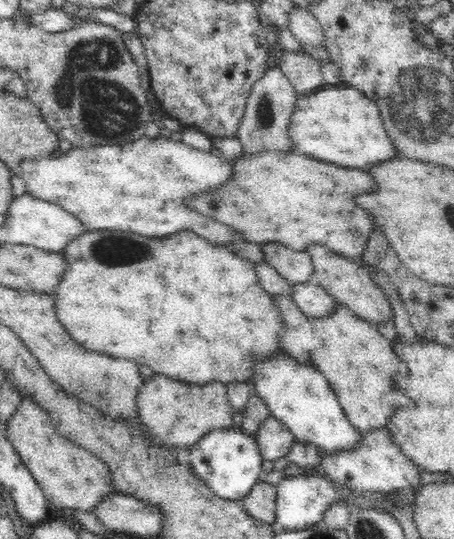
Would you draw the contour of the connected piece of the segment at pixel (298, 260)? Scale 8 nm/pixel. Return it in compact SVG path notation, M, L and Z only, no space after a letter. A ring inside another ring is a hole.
M279 243L262 244L264 262L272 266L289 284L311 282L315 267L311 253L287 248Z

